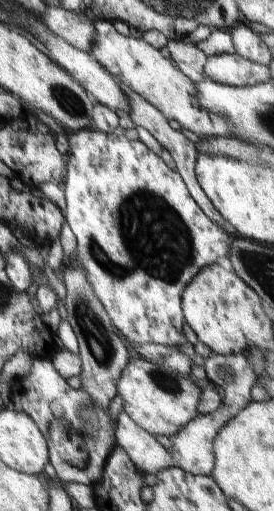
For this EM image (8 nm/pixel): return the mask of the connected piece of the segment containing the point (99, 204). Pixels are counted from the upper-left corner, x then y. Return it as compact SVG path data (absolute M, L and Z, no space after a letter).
M90 127L66 131L66 139L66 175L60 183L60 191L64 193L64 219L76 237L72 261L84 271L106 317L110 317L112 325L126 341L158 343L164 347L186 343L180 329L184 321L180 305L182 291L202 267L230 253L232 235L204 215L190 197L178 171L168 169L160 155L146 149L140 141L128 141L118 133L92 131Z

